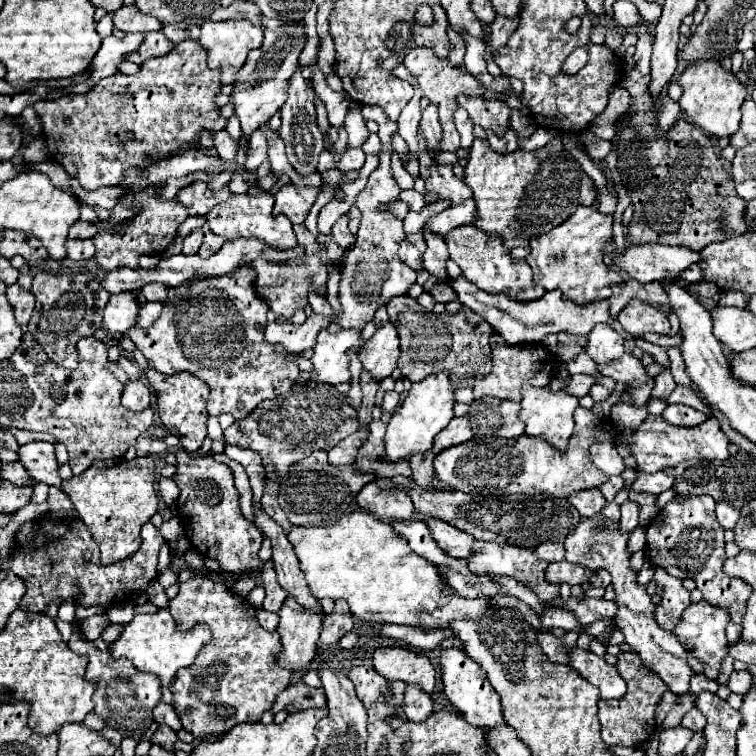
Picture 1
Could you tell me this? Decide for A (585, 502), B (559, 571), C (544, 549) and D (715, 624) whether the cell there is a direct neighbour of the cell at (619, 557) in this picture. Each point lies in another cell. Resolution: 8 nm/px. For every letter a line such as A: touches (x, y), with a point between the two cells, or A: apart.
A: touches (592, 515)
B: touches (580, 564)
C: touches (565, 550)
D: touches (684, 650)

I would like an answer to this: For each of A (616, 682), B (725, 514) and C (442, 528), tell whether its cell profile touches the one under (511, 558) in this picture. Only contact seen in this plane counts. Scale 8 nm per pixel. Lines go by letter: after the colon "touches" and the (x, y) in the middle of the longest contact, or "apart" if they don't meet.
A: apart
B: apart
C: touches (470, 549)

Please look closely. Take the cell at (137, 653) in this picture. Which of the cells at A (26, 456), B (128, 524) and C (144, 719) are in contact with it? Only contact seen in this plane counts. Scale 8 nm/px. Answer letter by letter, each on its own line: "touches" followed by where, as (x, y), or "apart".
A: apart
B: apart
C: touches (135, 666)

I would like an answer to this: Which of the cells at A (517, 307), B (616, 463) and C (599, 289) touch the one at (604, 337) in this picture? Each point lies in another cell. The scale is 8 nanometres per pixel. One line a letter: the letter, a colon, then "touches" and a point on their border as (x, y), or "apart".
A: touches (594, 326)
B: apart
C: apart

